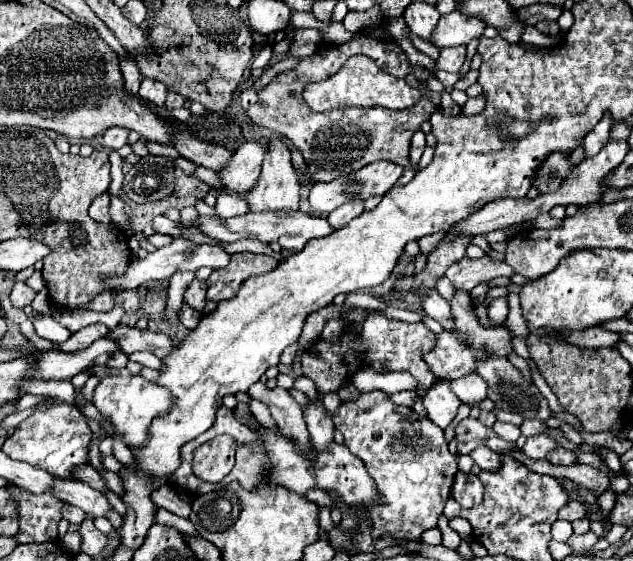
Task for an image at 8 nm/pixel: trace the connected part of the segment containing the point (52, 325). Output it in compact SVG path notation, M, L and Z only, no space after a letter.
M41 315L39 319L35 319L33 321L33 325L35 325L35 331L37 331L37 335L43 339L47 339L57 344L63 343L65 339L69 339L69 335L71 335L71 331L67 331L67 329L53 317L49 317L49 315Z

